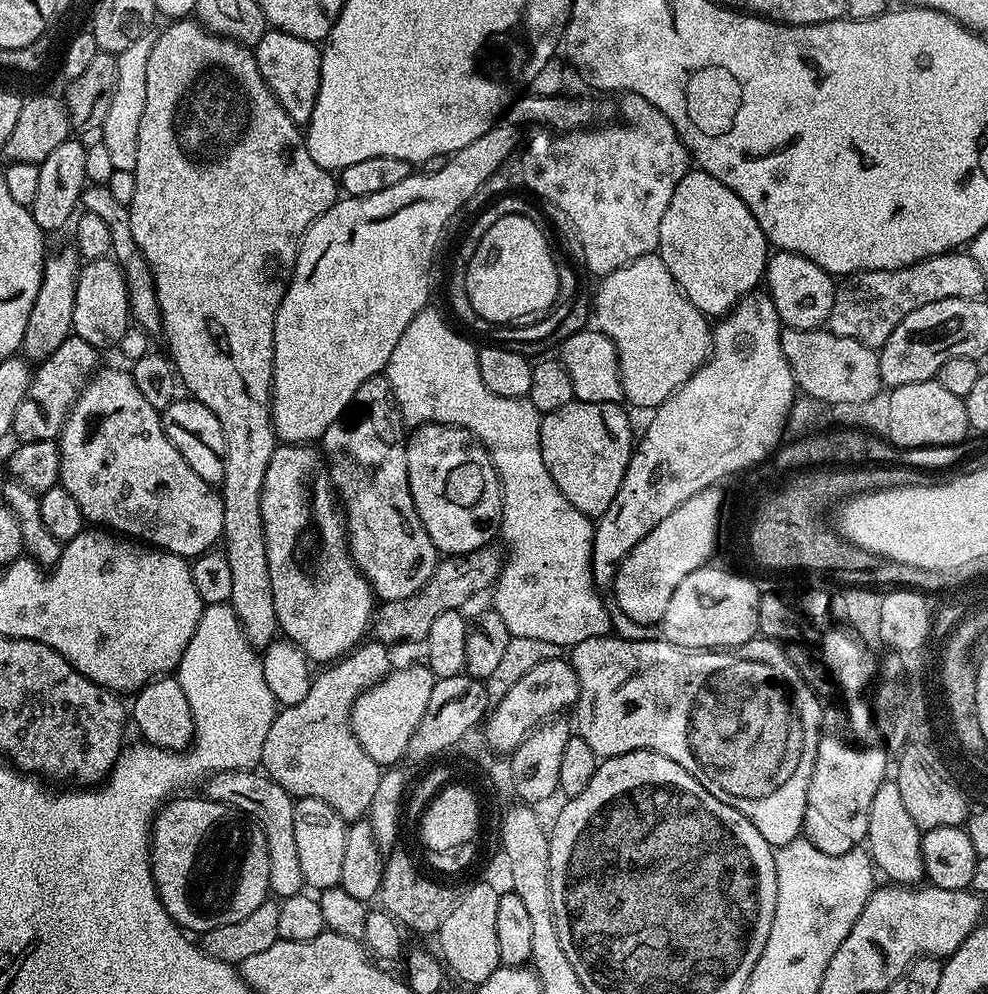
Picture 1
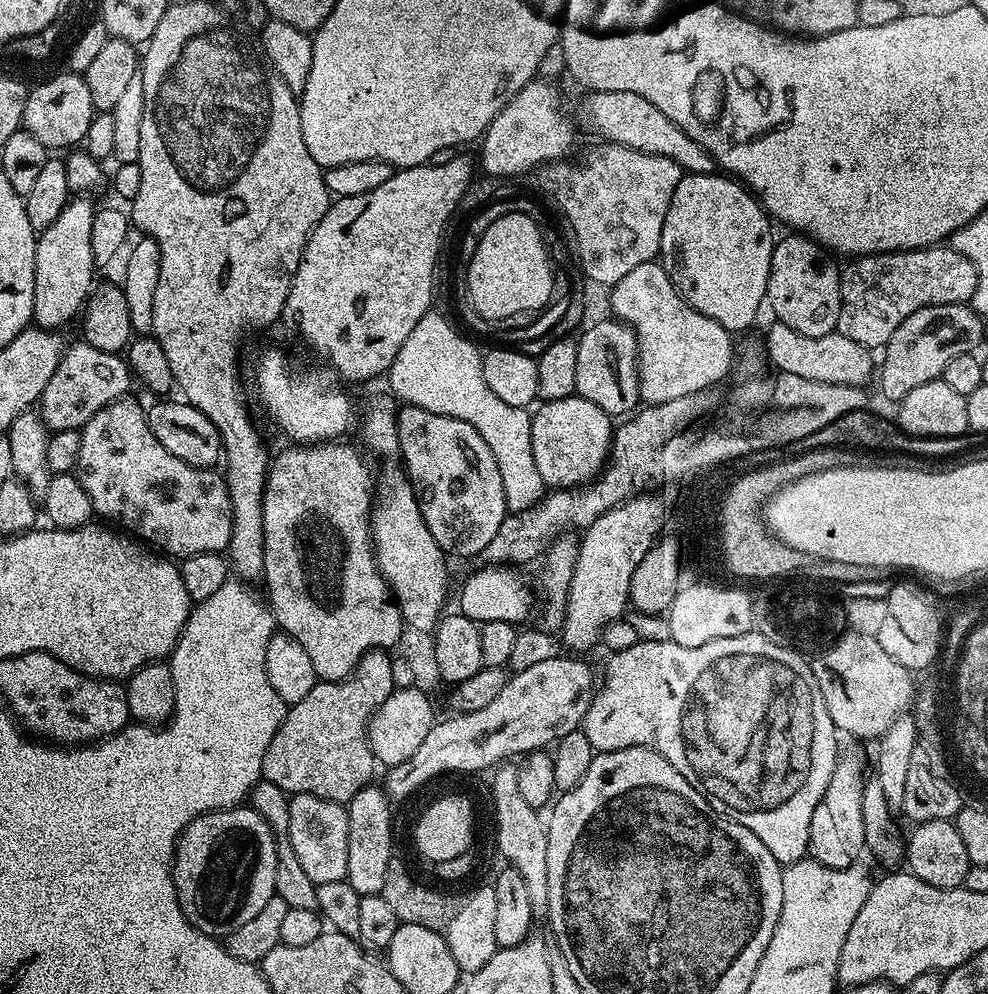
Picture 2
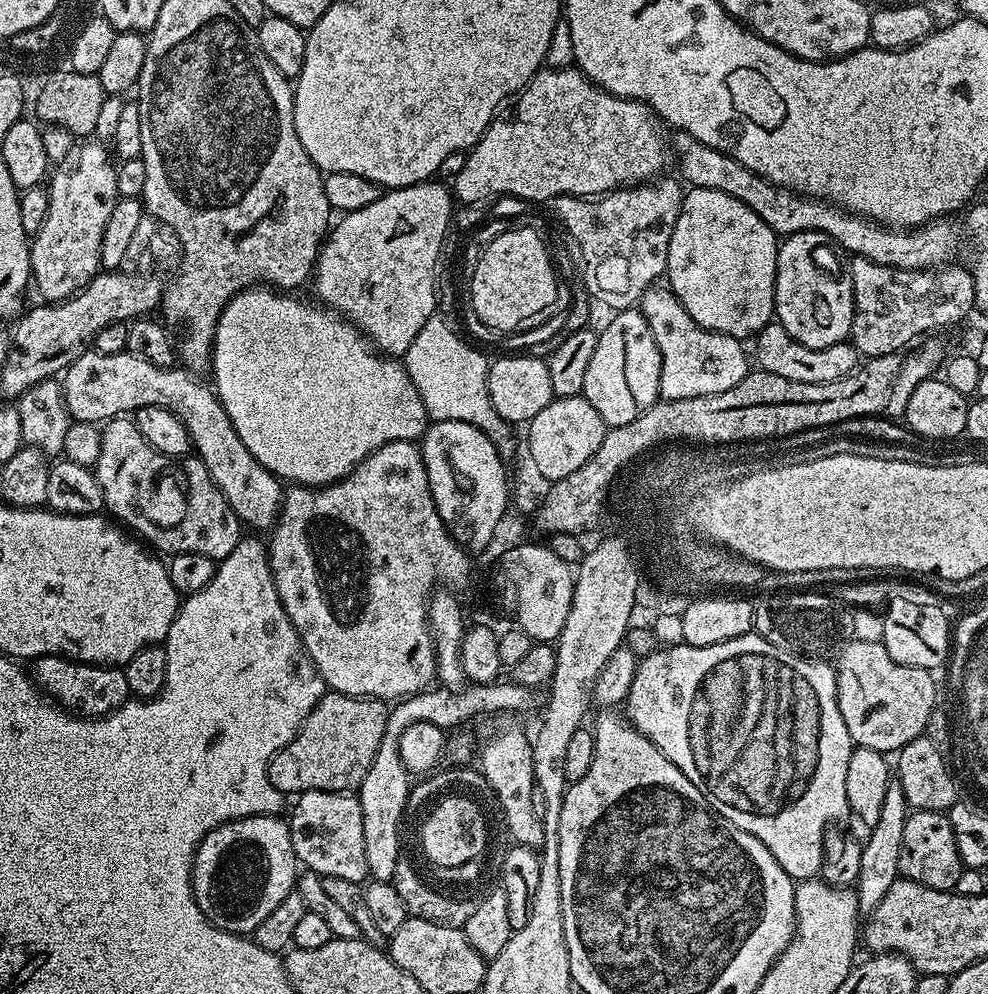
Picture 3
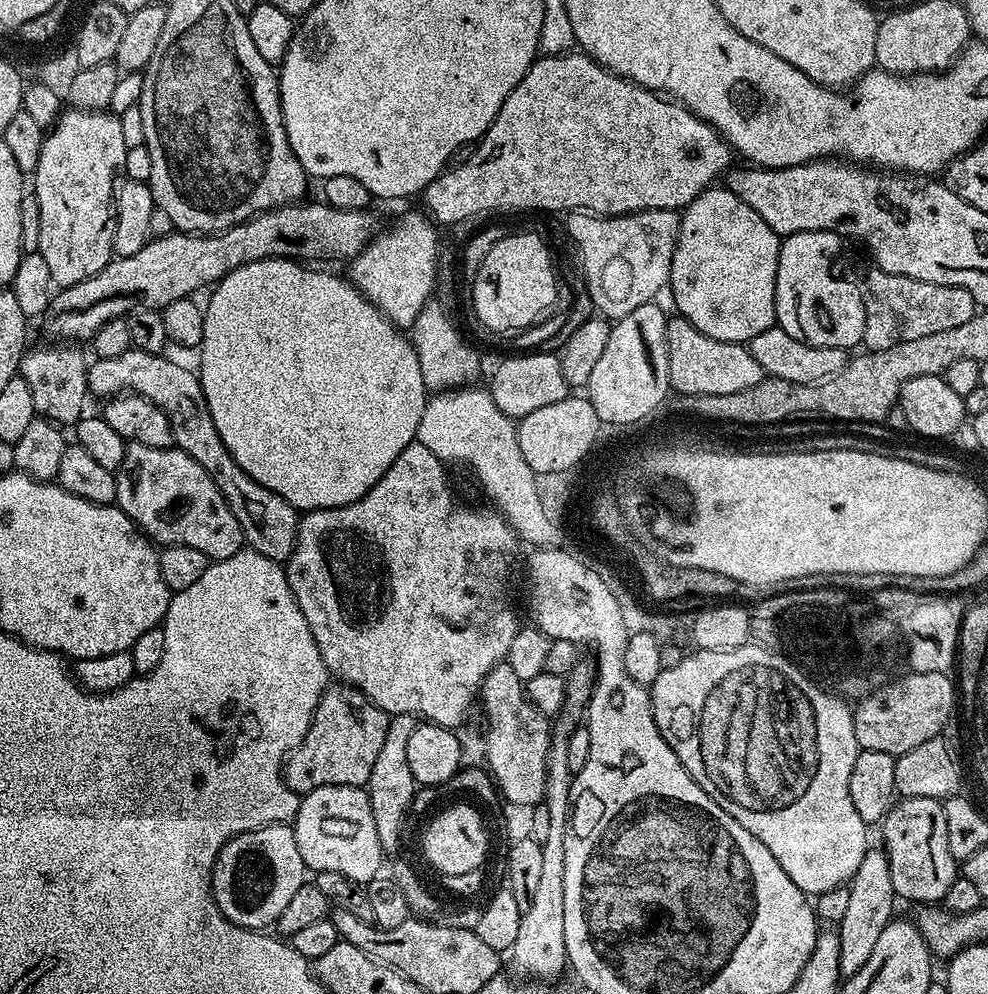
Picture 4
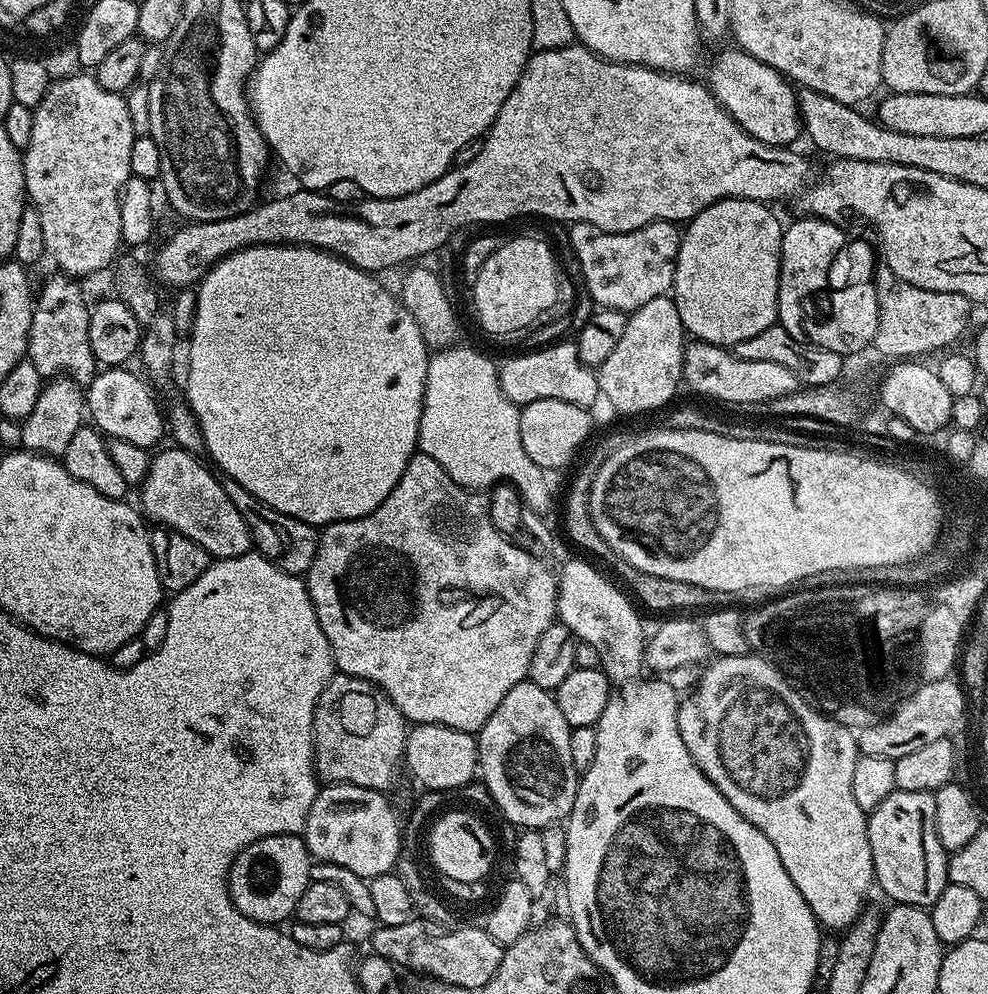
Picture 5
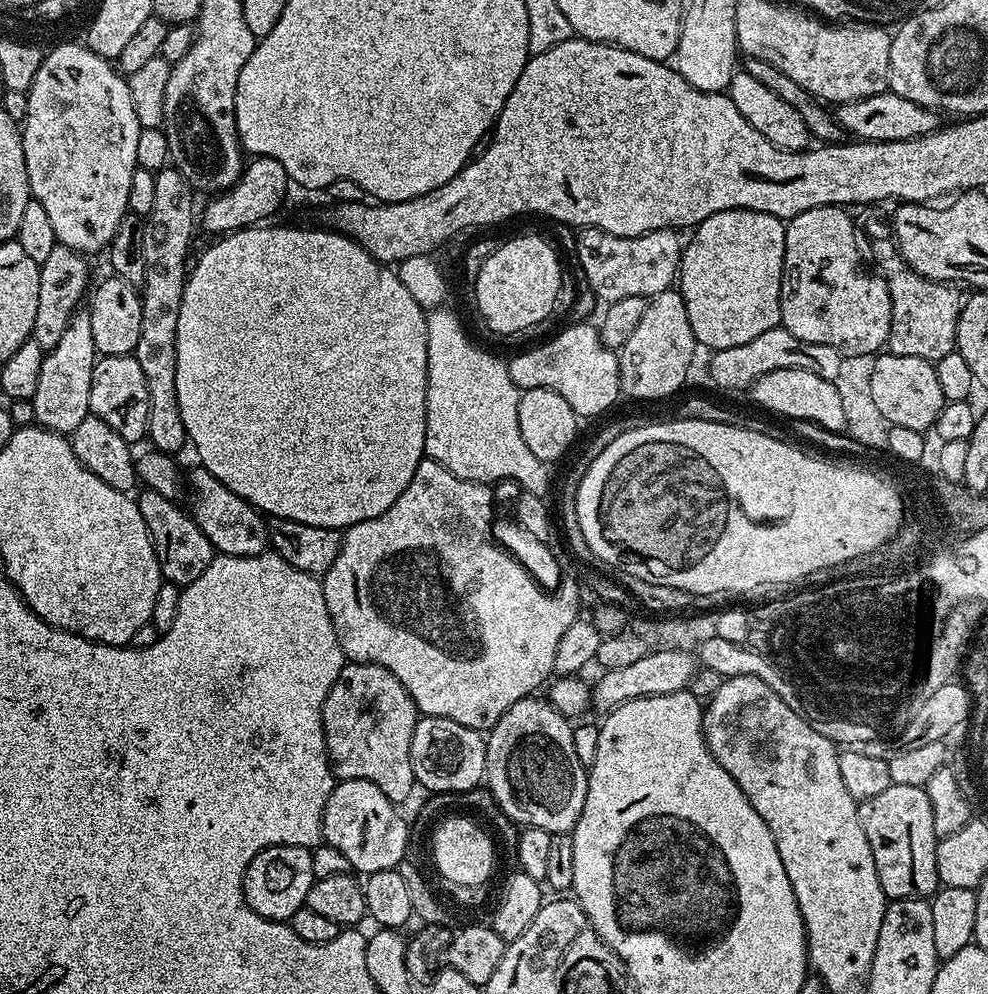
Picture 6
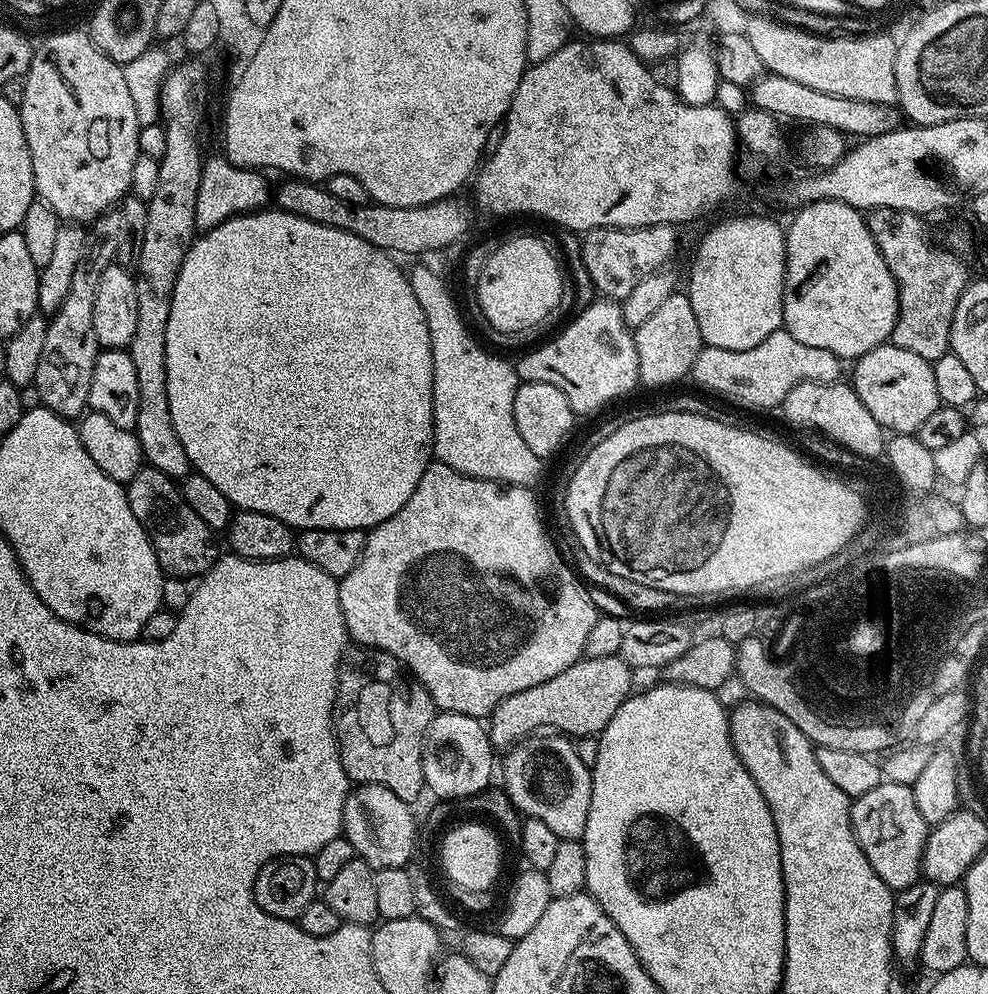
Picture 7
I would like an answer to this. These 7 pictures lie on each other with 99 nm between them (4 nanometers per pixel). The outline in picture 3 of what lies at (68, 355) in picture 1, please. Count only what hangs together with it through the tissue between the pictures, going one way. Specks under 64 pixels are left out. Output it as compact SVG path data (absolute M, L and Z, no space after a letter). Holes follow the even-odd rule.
M89 350L83 352L69 368L64 369L62 387L69 416L73 421L81 420L87 424L99 425L101 422L114 420L118 416L135 414L142 406L162 406L166 410L170 410L170 414L174 414L186 426L192 439L195 455L204 461L210 478L218 486L218 490L226 498L226 502L232 507L236 517L240 519L241 525L248 527L249 524L252 528L271 529L280 514L281 481L277 480L275 474L270 470L263 468L254 458L254 454L250 454L250 450L246 450L246 445L242 443L242 438L238 438L215 391L207 383L204 385L200 379L201 377L197 373L190 372L183 366L170 368L154 366L152 362L146 362L146 358L138 358L126 350L118 354L102 354Z

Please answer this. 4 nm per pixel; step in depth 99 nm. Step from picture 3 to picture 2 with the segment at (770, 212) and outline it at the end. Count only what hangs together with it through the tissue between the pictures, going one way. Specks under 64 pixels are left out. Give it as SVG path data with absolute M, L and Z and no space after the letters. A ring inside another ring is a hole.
M588 92L585 100L574 108L574 123L581 133L601 136L608 144L619 144L621 148L632 148L636 152L645 152L651 156L668 158L685 173L694 176L706 176L713 171L712 155L690 134L686 134L654 102L646 102L638 94L625 92Z

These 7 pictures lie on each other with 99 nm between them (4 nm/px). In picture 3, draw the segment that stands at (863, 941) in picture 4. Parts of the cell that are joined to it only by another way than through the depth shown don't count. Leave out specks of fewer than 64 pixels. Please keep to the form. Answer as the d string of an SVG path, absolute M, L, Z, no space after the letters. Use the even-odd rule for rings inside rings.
M889 779L886 798L882 801L882 814L878 814L878 822L874 822L874 826L867 833L868 841L865 839L860 849L860 865L854 891L861 913L872 913L878 906L878 902L886 898L886 890L890 890L890 886L894 886L894 882L900 876L902 830L906 830L909 811L906 794L902 794L899 779Z

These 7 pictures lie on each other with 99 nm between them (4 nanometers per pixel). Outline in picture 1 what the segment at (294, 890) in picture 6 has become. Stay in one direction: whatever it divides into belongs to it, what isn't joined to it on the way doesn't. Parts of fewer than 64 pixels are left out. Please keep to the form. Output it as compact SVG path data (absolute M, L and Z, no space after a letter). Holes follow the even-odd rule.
M173 798L156 813L150 825L150 855L156 893L170 918L189 933L203 934L218 926L242 922L262 902L269 899L270 854L262 830L249 822L244 813L228 804L207 798Z

